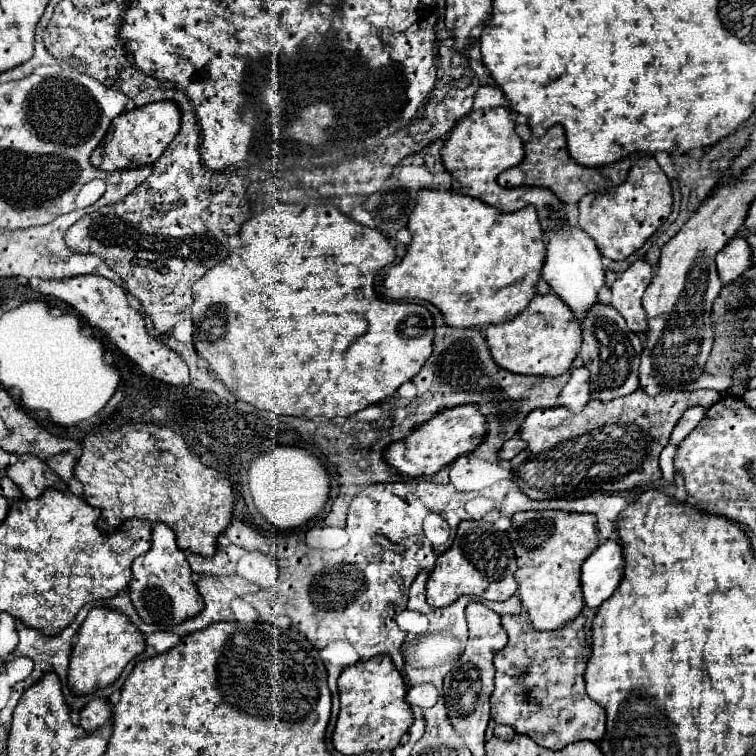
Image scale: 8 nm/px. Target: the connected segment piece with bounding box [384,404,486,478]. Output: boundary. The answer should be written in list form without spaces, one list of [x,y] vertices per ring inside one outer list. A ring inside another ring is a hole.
[[[460,404],[450,410],[438,412],[434,418],[414,428],[404,440],[392,442],[384,450],[384,460],[404,476],[432,476],[462,454],[472,452],[486,434],[486,418],[482,418],[480,406]]]

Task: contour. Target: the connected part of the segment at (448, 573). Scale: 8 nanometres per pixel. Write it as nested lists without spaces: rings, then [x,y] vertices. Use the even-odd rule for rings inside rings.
[[[464,520],[458,526],[452,546],[438,556],[436,566],[428,578],[426,600],[430,606],[450,606],[464,594],[480,596],[484,600],[506,600],[518,584],[514,580],[516,562],[506,532],[496,530],[486,520]]]

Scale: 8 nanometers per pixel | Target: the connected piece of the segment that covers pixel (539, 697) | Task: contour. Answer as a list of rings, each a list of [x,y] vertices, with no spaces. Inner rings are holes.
[[[526,614],[504,616],[502,626],[508,632],[508,644],[494,656],[496,678],[490,698],[492,718],[498,724],[510,724],[516,732],[528,734],[536,744],[550,750],[560,750],[562,746],[578,740],[600,740],[606,728],[606,712],[584,692],[584,668],[590,656],[590,646],[584,636],[584,616],[580,614],[574,622],[570,622],[570,626],[556,632],[534,630]]]

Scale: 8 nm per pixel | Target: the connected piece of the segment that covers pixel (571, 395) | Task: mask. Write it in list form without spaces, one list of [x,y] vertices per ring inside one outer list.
[[[586,368],[572,370],[568,384],[558,394],[558,406],[566,408],[570,414],[578,414],[590,400],[588,378],[590,378],[590,372]]]

